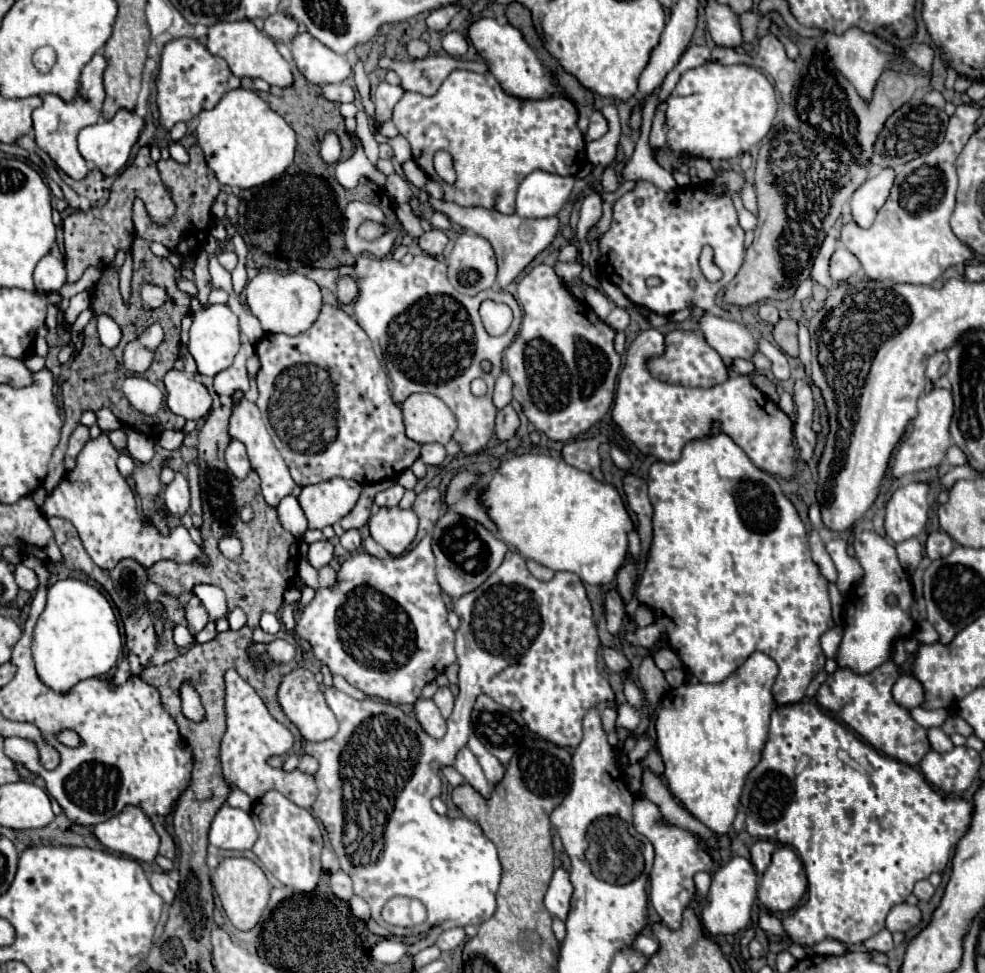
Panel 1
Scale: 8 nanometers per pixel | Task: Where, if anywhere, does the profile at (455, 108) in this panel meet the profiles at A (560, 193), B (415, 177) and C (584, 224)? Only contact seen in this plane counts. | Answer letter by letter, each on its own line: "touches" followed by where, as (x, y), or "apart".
A: touches (531, 172)
B: touches (419, 167)
C: apart

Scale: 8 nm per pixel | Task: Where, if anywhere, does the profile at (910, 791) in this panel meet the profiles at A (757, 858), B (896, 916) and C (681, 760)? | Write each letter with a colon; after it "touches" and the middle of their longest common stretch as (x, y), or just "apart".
A: touches (767, 840)
B: touches (891, 908)
C: touches (761, 755)

